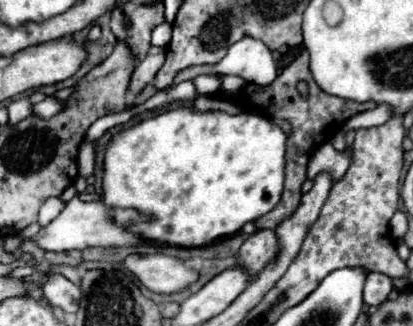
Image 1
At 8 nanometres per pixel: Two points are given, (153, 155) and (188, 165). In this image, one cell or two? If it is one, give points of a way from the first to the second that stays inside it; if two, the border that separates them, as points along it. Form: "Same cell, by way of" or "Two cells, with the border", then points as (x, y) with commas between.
Same cell, by way of (158, 151)

